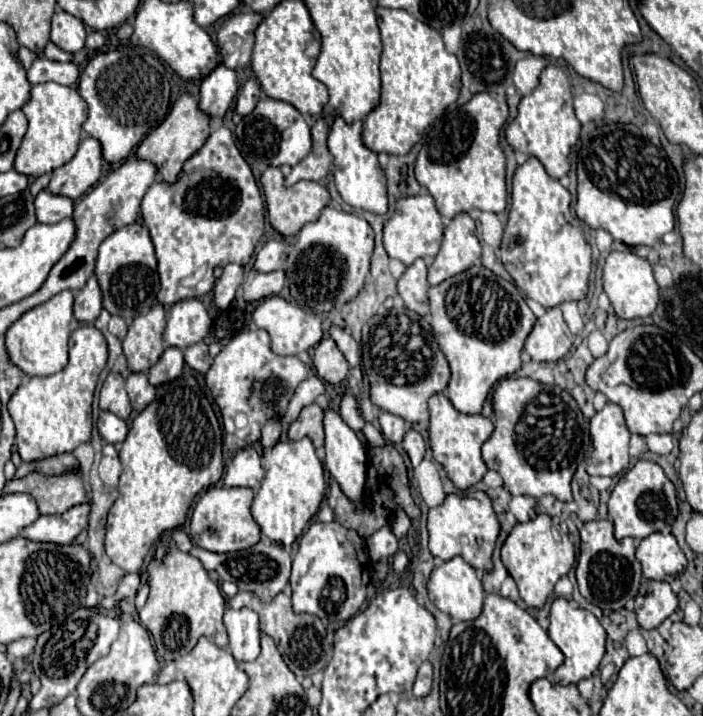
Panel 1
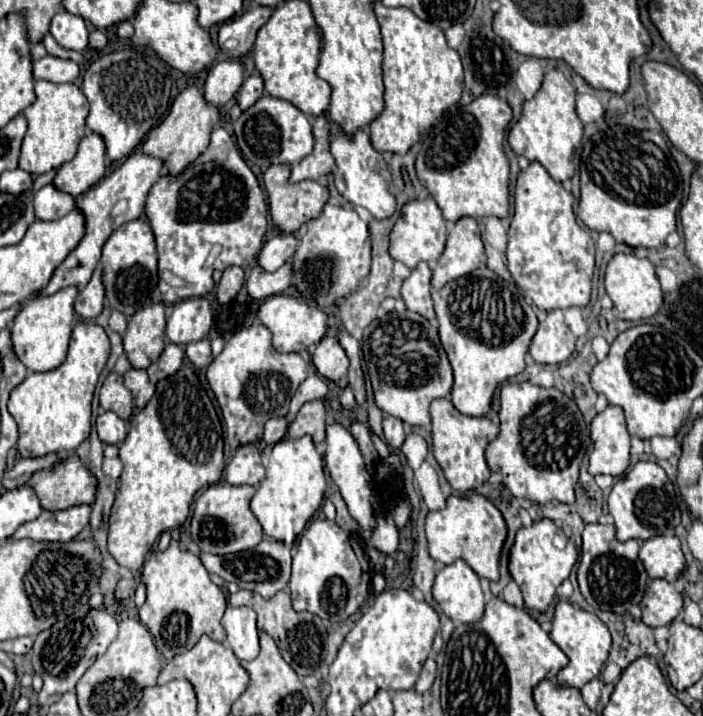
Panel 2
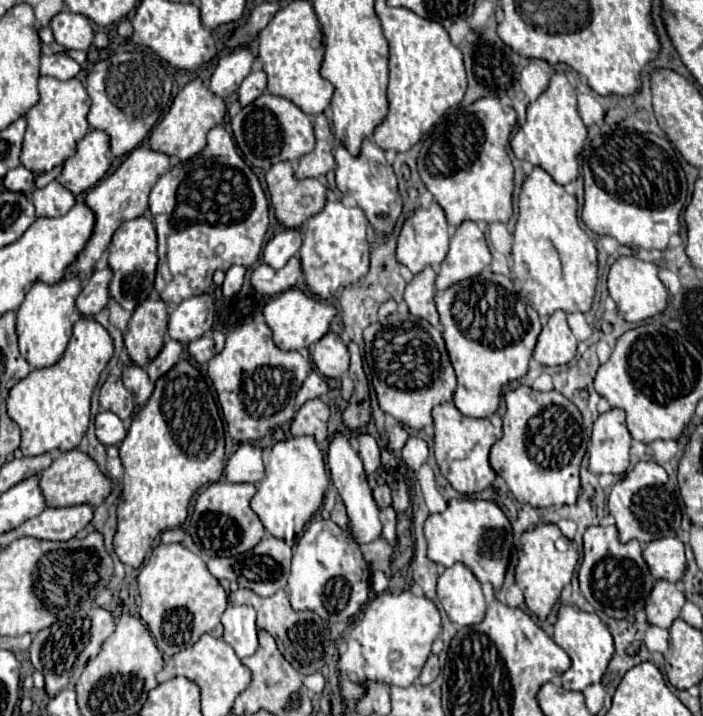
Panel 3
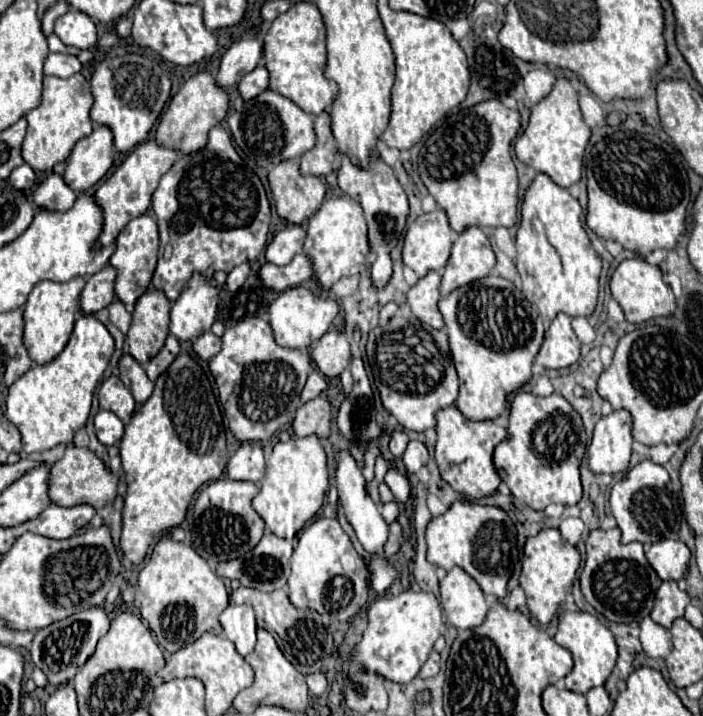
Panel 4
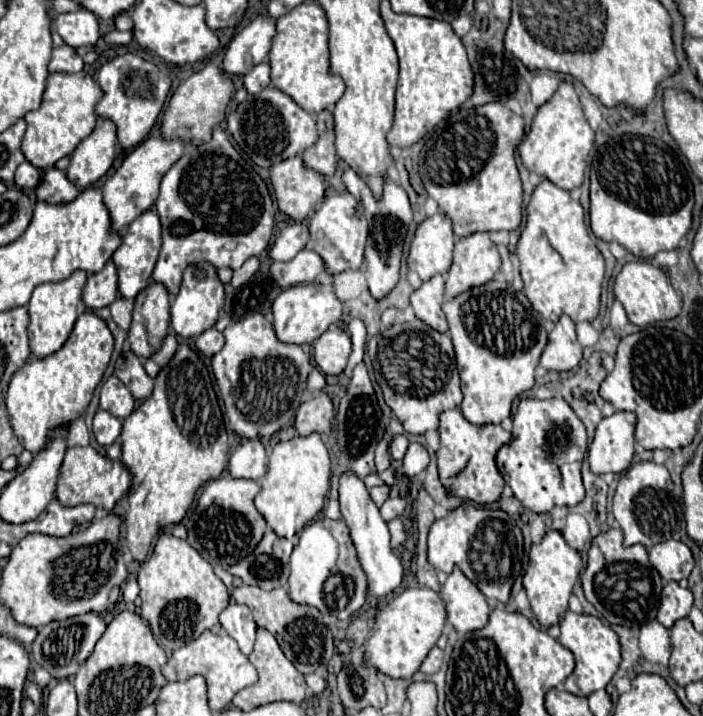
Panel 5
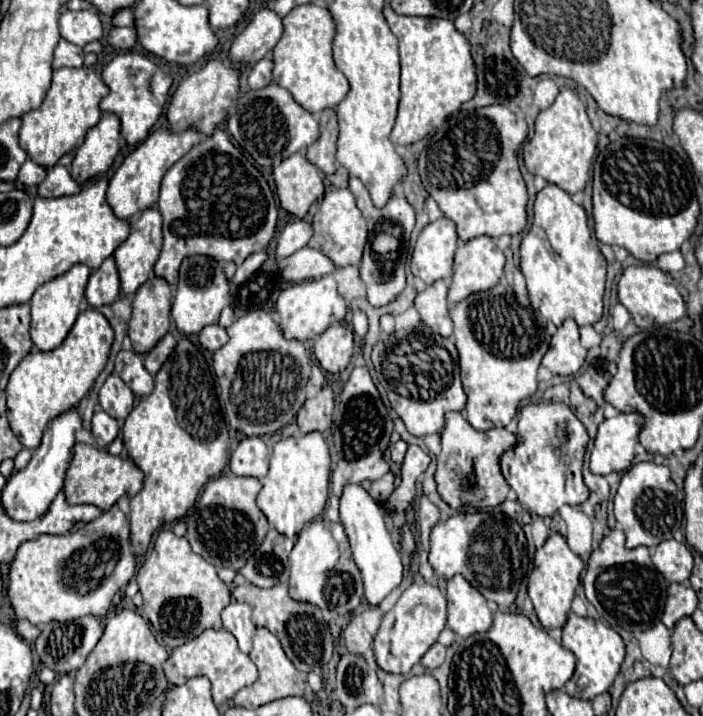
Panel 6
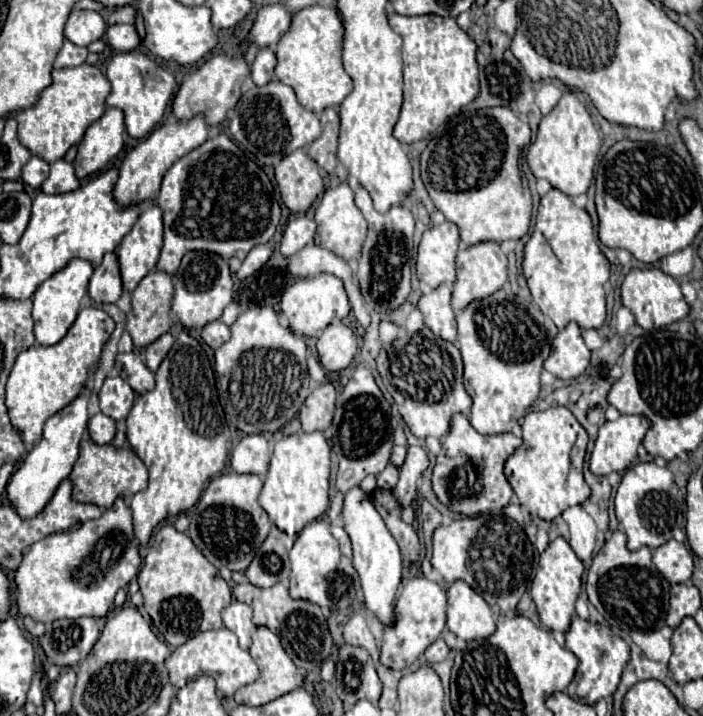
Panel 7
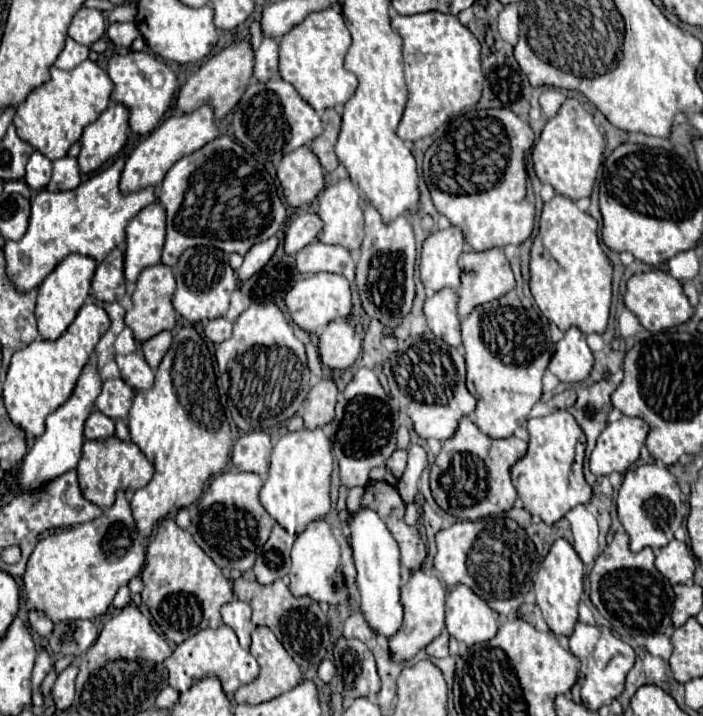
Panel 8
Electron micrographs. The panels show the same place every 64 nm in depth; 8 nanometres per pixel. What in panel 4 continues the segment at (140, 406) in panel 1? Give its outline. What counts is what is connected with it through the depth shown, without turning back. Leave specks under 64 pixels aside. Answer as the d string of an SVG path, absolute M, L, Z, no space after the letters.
M130 354L122 356L118 366L120 366L120 380L124 382L124 386L132 392L138 404L144 404L144 400L148 400L148 396L152 394L154 382L148 380L144 368Z

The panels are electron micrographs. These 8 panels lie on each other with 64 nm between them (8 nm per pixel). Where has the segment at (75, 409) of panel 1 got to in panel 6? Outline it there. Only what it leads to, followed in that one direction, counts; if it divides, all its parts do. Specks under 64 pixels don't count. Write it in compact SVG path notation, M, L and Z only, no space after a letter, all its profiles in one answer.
M84 310L78 314L70 334L56 350L30 352L16 366L6 386L6 400L12 432L24 448L36 450L40 446L44 428L50 424L50 420L76 408L82 402L82 398L88 396L98 374L104 370L108 362L112 340L114 332L108 320L98 310Z

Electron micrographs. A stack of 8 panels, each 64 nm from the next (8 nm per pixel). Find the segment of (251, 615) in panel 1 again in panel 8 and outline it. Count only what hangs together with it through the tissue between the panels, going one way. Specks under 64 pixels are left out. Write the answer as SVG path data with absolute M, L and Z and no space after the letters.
M232 600L222 606L222 622L228 624L236 632L240 646L244 650L250 648L250 634L254 630L254 624L250 622L250 614L252 614L252 610L248 608L248 604L244 604L240 600Z

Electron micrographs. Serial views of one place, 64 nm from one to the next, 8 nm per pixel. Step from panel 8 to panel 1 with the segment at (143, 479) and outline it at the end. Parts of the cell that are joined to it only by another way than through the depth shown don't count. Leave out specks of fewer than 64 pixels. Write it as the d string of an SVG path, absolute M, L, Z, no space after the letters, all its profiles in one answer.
M30 472L24 478L8 480L4 486L4 494L24 492L30 494L42 516L52 516L66 512L68 508L86 502L82 474L70 472L62 476L42 476L38 472Z

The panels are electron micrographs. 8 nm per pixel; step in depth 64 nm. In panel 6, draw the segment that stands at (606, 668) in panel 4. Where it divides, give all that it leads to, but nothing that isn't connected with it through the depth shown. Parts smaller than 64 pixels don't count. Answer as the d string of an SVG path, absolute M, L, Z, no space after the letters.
M570 612L568 620L562 628L562 646L568 648L570 652L574 652L574 656L576 656L576 670L564 686L564 690L570 696L582 698L582 700L592 700L594 696L606 692L612 686L612 682L620 670L620 664L624 660L624 642L620 638L620 634L616 634L610 626L602 624L600 620L582 618L582 616Z

